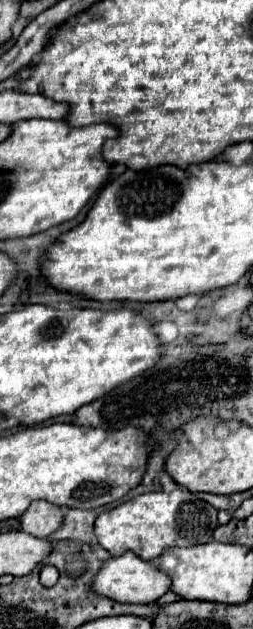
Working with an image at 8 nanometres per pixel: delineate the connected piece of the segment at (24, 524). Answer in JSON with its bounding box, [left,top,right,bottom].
[21,501,63,537]

